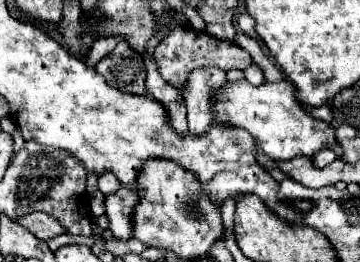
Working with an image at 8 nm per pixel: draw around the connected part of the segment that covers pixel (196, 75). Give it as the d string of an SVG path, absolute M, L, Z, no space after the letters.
M198 67L192 69L192 73L188 73L182 97L188 107L188 131L192 135L204 133L214 123L210 113L212 101L208 101L208 89L212 89L212 85L224 85L224 81L226 71L216 67Z

